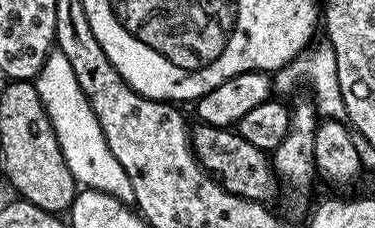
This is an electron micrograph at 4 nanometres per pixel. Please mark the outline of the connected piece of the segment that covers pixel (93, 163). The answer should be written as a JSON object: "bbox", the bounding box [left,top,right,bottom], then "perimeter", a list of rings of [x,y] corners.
{"bbox":[35,49,132,204],"perimeter":[[[56,49],[49,52],[43,69],[39,69],[35,86],[45,106],[47,117],[55,129],[63,161],[67,161],[67,169],[71,169],[74,180],[82,188],[102,191],[119,201],[132,204],[131,177],[127,177],[123,165],[115,161],[115,153],[111,153],[91,105],[83,89],[79,89],[79,81],[75,81],[75,69],[71,69],[71,61],[67,61],[63,52]]]}

